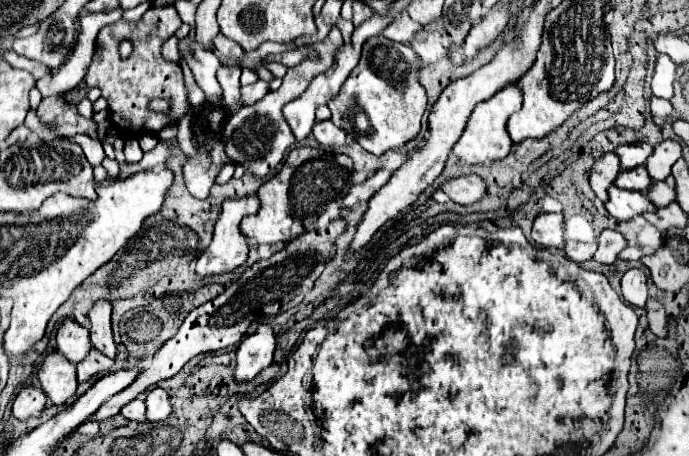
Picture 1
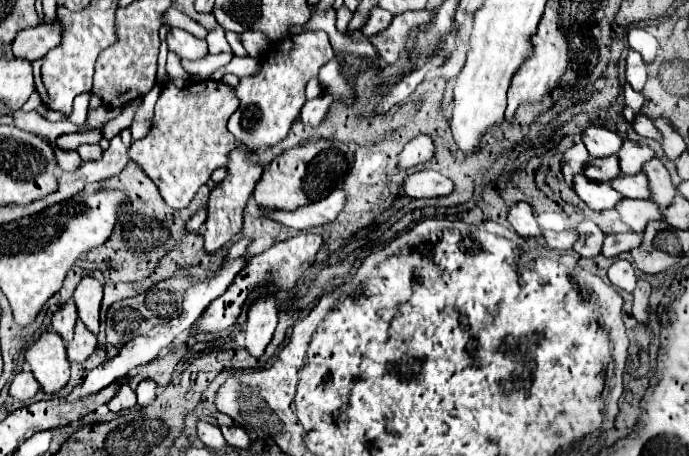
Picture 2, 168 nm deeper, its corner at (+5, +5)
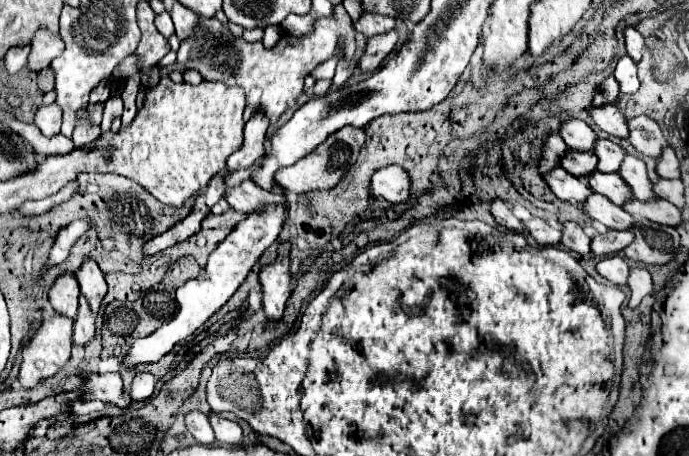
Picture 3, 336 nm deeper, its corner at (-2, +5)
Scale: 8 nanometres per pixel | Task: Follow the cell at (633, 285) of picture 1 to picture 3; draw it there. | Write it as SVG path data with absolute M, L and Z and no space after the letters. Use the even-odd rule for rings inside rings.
M613 256L613 258L601 260L597 264L597 272L603 278L607 278L609 282L617 284L617 286L627 284L627 280L629 280L629 264L621 256Z

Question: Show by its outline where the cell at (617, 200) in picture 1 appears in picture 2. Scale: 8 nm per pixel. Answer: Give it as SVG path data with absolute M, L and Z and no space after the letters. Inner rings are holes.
M584 174L574 176L572 190L588 208L592 208L596 212L614 208L622 200L622 196L610 186L610 182L588 180Z

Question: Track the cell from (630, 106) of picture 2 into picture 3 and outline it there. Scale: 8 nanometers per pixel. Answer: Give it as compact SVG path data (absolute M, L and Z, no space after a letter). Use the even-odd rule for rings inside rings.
M609 76L605 82L603 82L603 90L595 96L595 104L597 106L605 106L605 104L617 104L621 98L621 90L619 90L619 82Z

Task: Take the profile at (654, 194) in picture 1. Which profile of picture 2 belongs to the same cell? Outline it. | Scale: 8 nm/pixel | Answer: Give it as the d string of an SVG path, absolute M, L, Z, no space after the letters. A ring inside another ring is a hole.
M642 174L636 176L616 176L616 180L610 180L612 188L620 192L624 198L638 198L638 200L648 200L650 190L648 190L648 180Z

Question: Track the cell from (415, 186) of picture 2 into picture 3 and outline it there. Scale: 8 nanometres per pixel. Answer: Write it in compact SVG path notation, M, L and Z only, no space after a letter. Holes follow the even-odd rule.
M387 166L377 170L371 182L371 194L375 198L385 198L393 204L407 202L411 198L409 188L411 188L411 178L401 166Z

